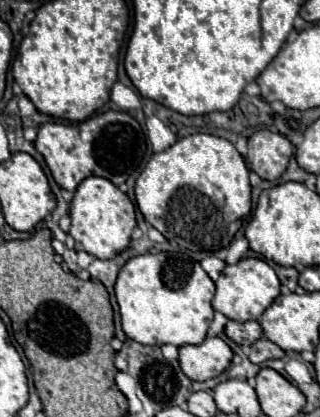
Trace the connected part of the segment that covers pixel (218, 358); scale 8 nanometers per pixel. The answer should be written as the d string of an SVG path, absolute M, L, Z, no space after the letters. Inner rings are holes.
M207 337L199 345L179 347L179 365L181 371L191 381L207 381L223 373L229 367L233 357L231 347L219 337Z

